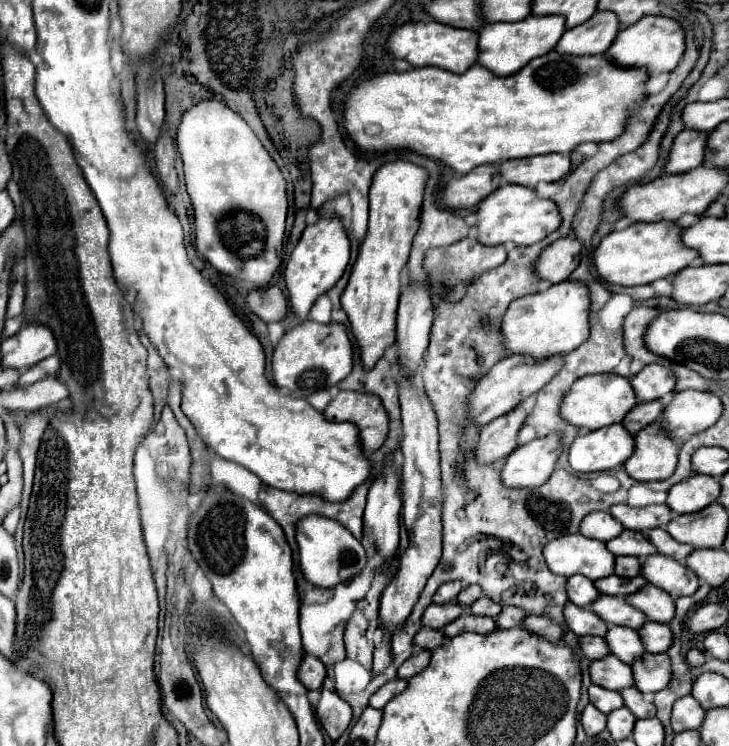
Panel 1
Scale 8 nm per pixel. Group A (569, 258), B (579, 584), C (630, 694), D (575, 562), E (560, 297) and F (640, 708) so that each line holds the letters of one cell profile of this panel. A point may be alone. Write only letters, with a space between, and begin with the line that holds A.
A
B
C F
D
E

